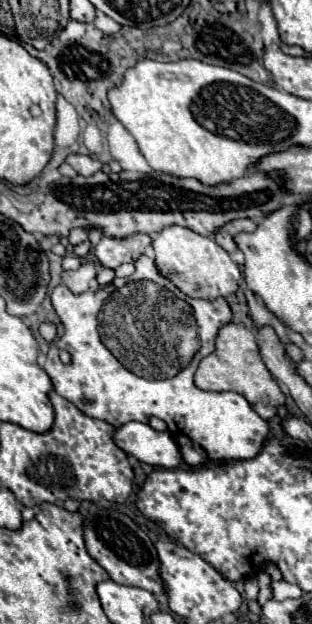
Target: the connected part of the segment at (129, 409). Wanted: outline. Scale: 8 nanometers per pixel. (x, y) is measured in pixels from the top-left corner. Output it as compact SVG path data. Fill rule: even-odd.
M56 286L52 290L52 308L64 324L64 336L54 342L54 350L64 348L72 356L70 364L62 364L60 358L54 356L46 360L44 370L52 378L54 390L62 398L72 402L82 414L104 420L116 428L130 420L148 422L150 416L158 416L168 424L168 430L182 452L182 460L188 466L254 458L268 438L268 422L262 420L252 410L252 406L248 406L244 396L236 392L206 392L196 388L194 384L198 362L214 352L214 340L220 326L226 326L232 320L228 302L224 298L218 298L214 302L194 300L180 292L180 298L184 298L184 302L194 310L202 348L186 368L172 374L170 378L142 378L128 372L120 362L116 362L116 358L112 358L112 354L108 354L108 350L104 350L104 344L100 342L100 334L96 330L96 314L100 312L104 298L108 298L108 288L104 286L96 292L88 290L78 296L70 290L64 290L64 286ZM84 398L90 398L92 404L86 404Z

